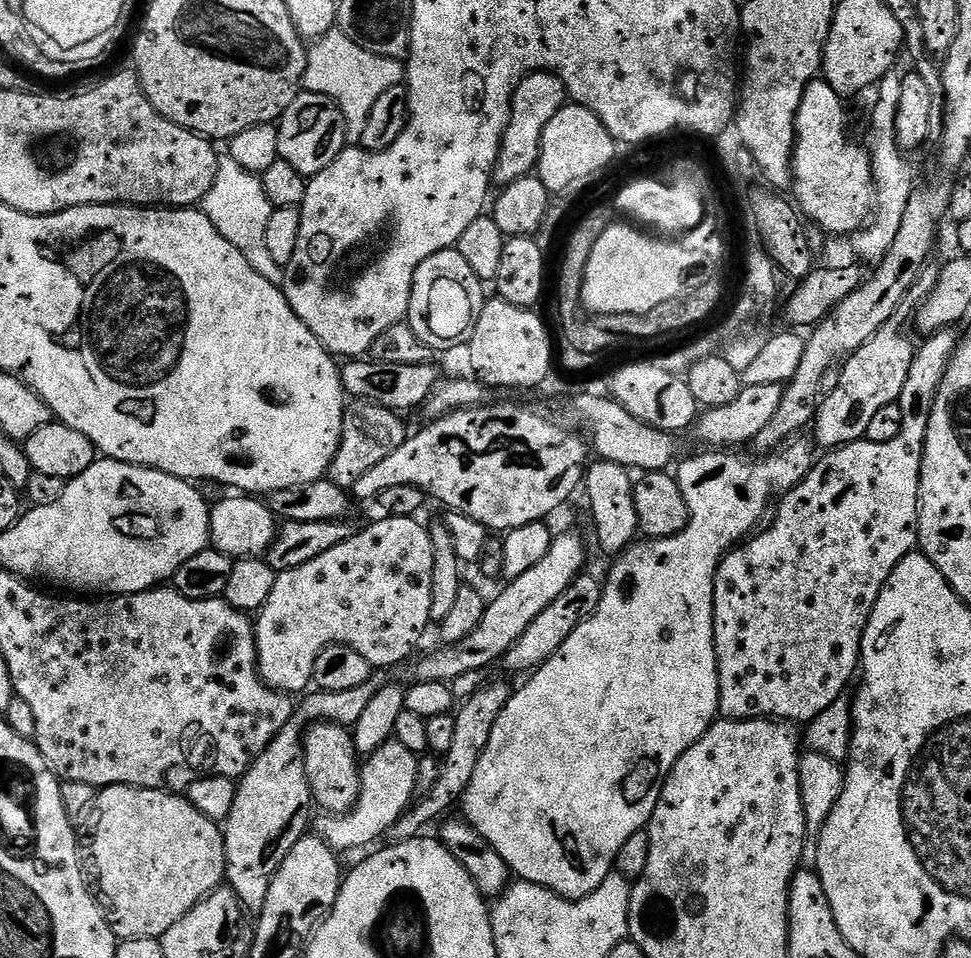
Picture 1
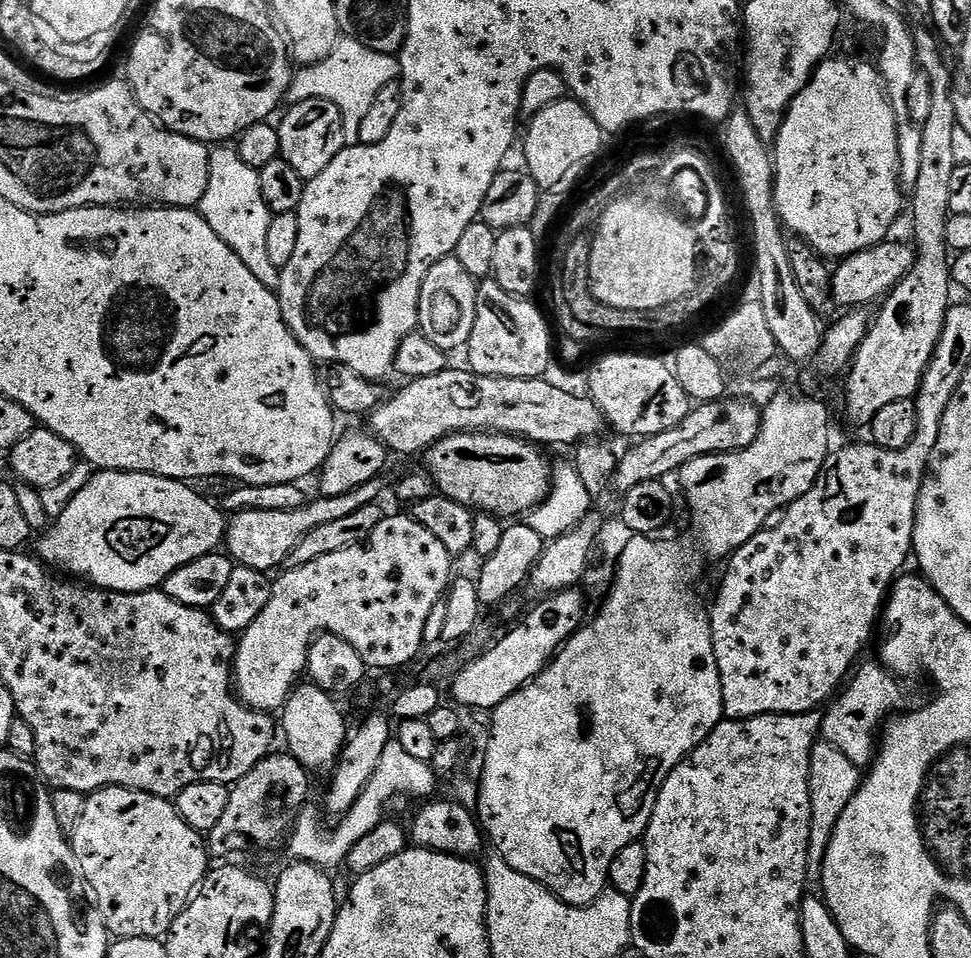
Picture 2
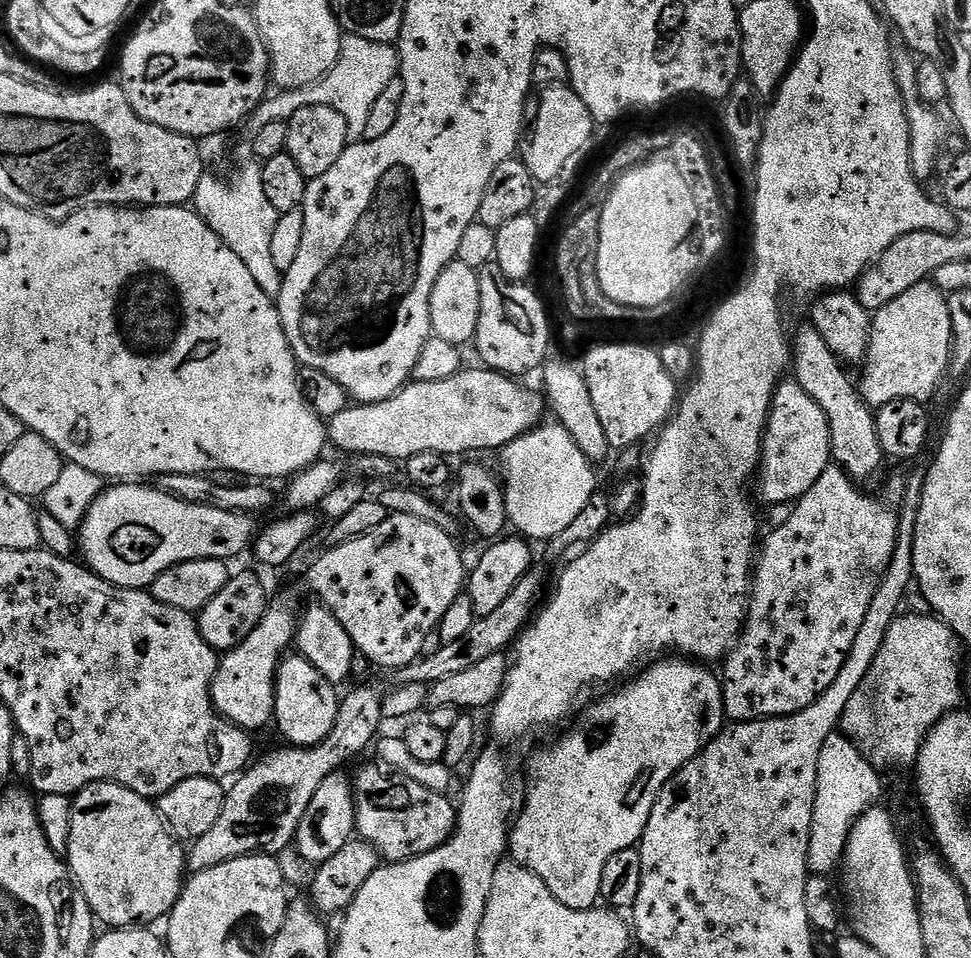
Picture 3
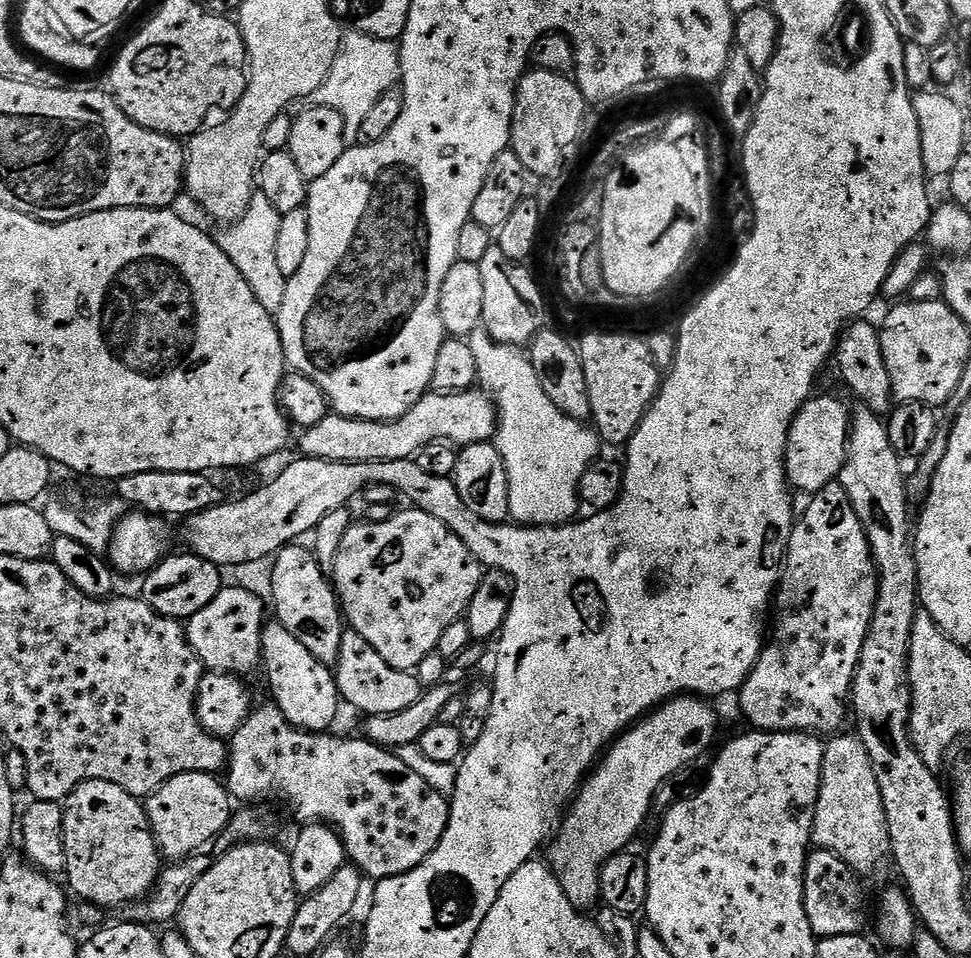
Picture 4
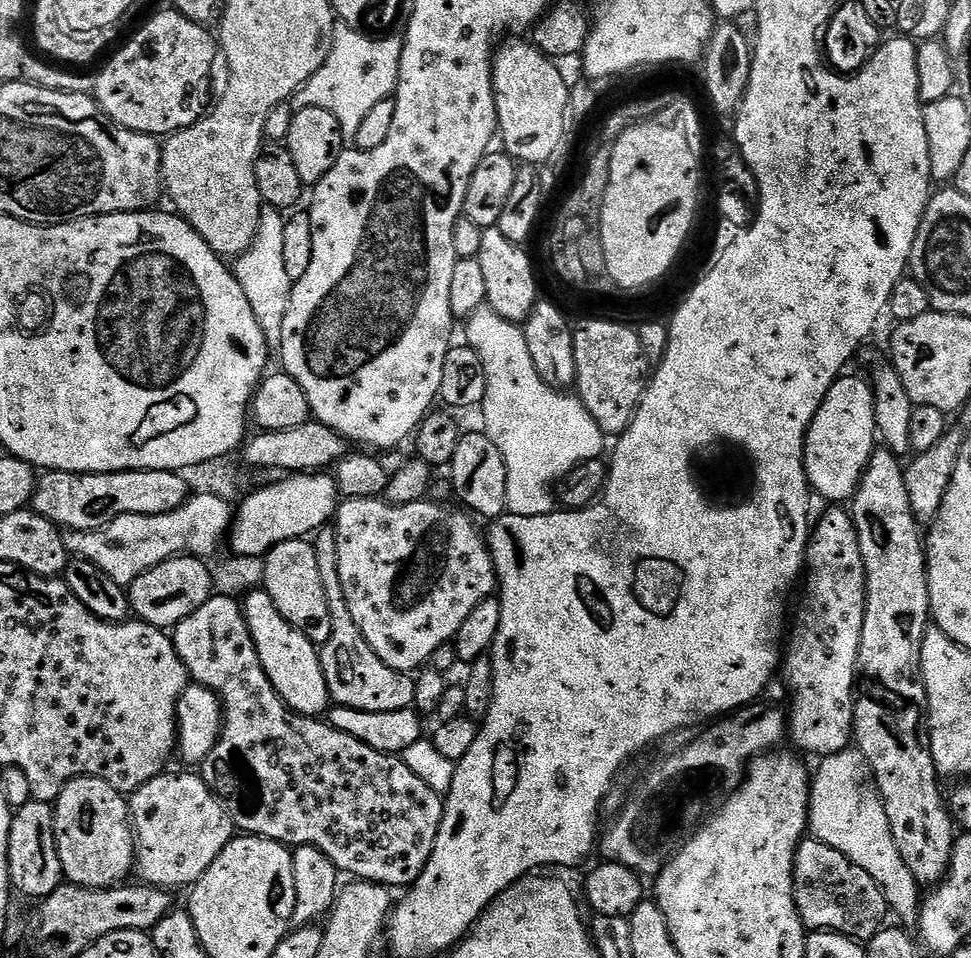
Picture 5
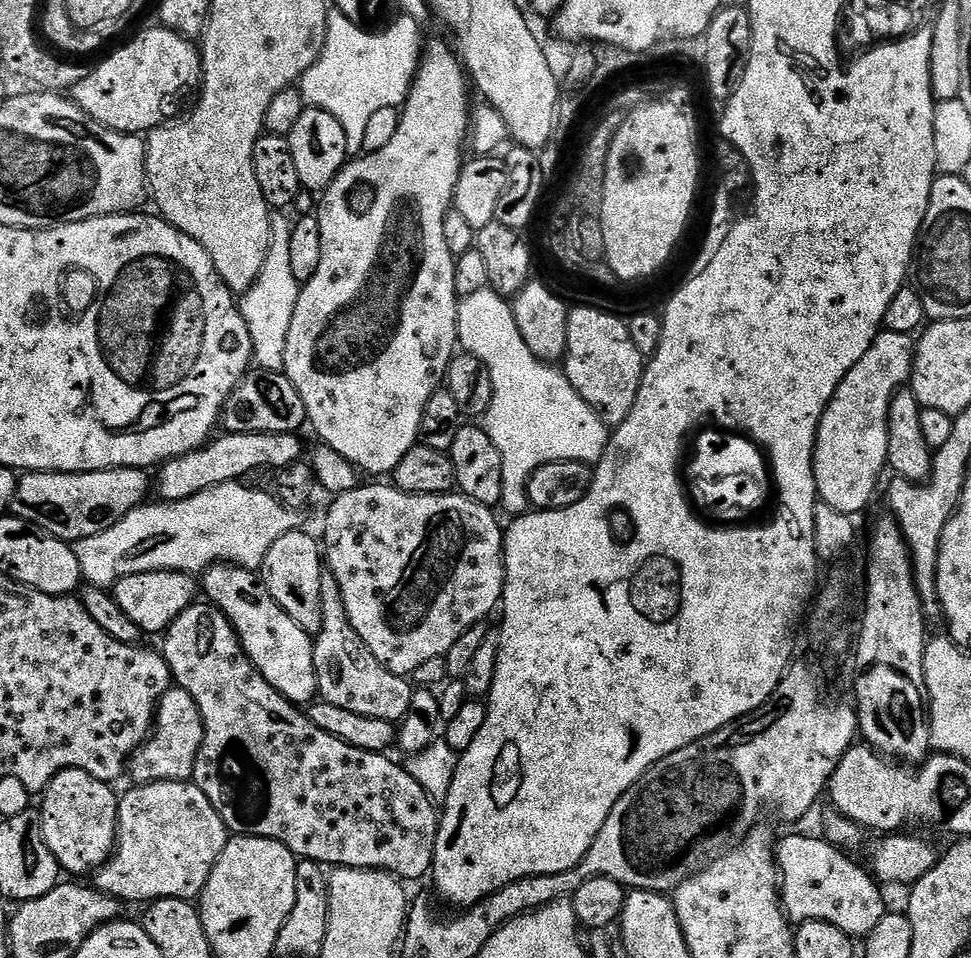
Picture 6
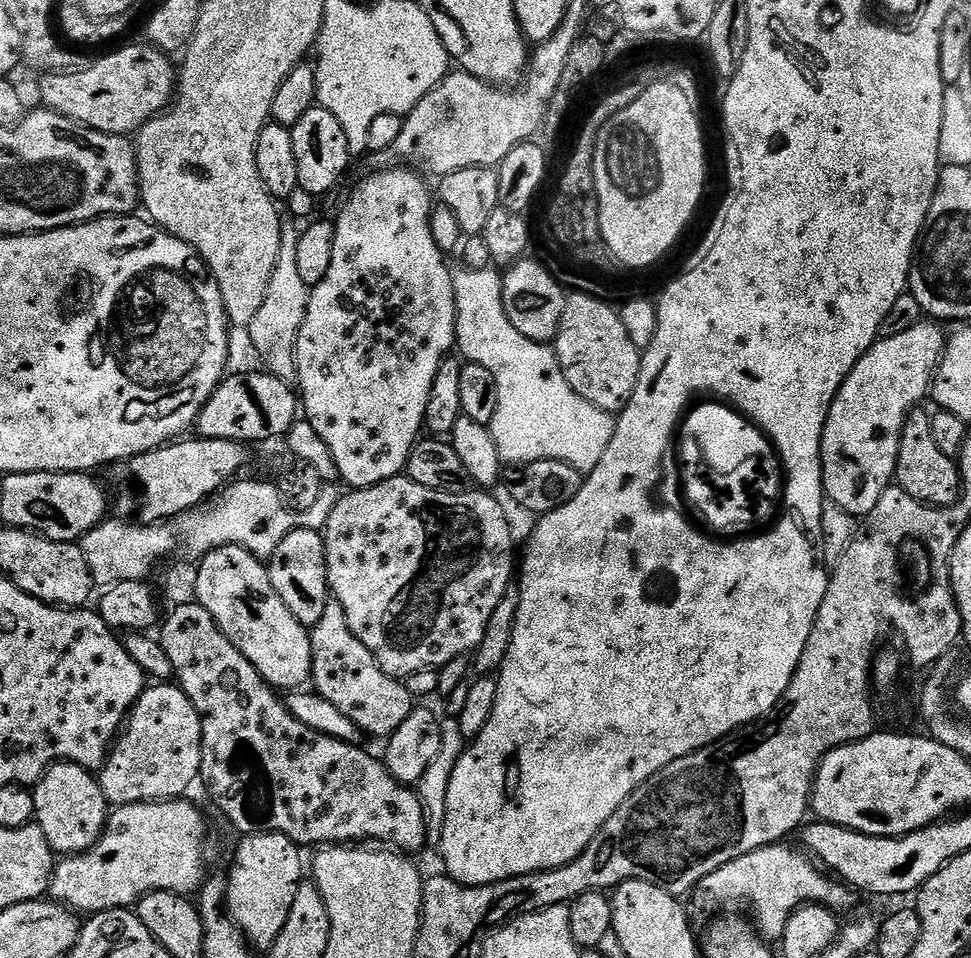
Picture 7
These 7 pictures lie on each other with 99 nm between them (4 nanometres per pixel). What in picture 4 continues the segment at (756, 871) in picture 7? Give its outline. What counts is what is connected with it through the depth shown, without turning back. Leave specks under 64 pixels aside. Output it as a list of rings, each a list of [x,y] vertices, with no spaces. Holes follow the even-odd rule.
[[[823,850],[809,851],[804,867],[804,905],[806,918],[810,918],[810,930],[817,938],[825,936],[854,936],[864,929],[864,888],[860,885],[861,877],[842,858]]]

